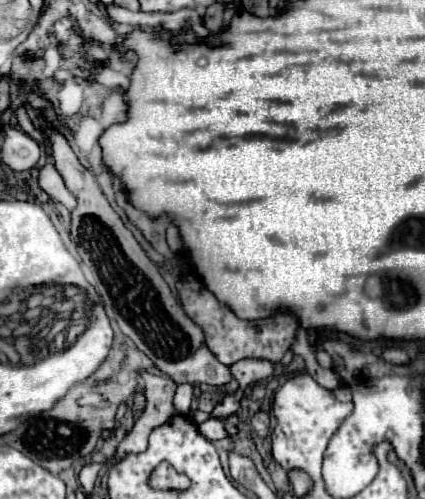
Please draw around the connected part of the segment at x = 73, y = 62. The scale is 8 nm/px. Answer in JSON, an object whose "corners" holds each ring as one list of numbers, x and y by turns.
{"corners":[[70,25,70,37,60,45,62,67,68,75,72,75,80,83,90,83,90,71,100,73,100,67,106,67,110,61,110,51,104,49,98,41,88,41,82,35,78,25]]}

